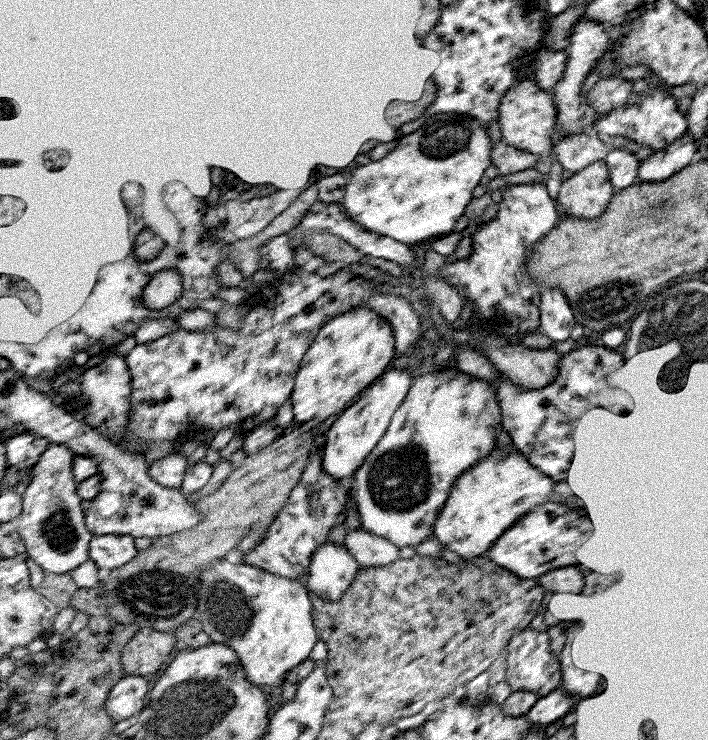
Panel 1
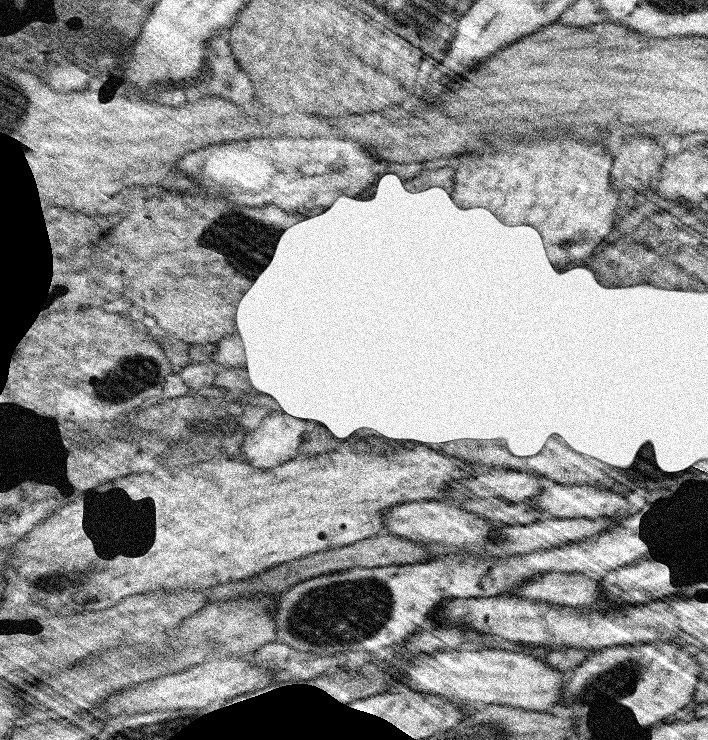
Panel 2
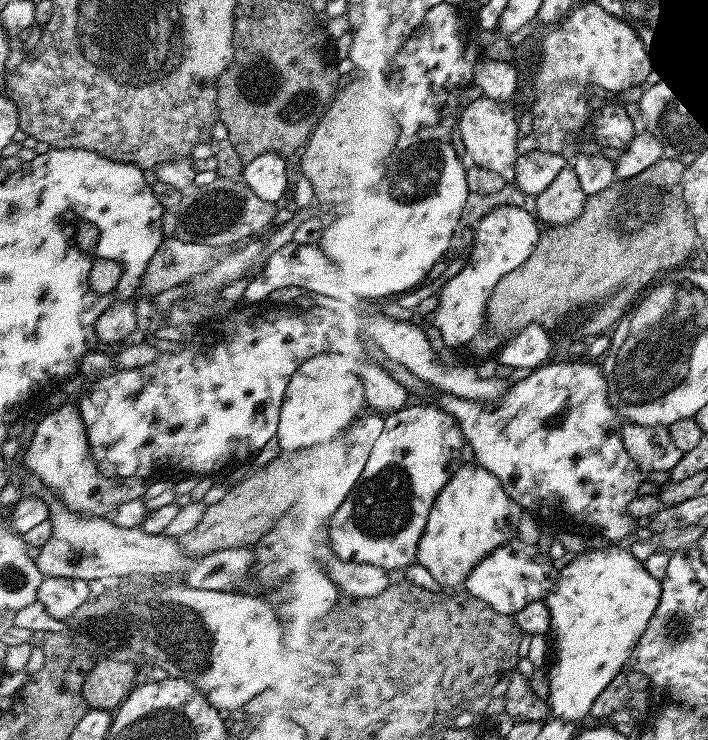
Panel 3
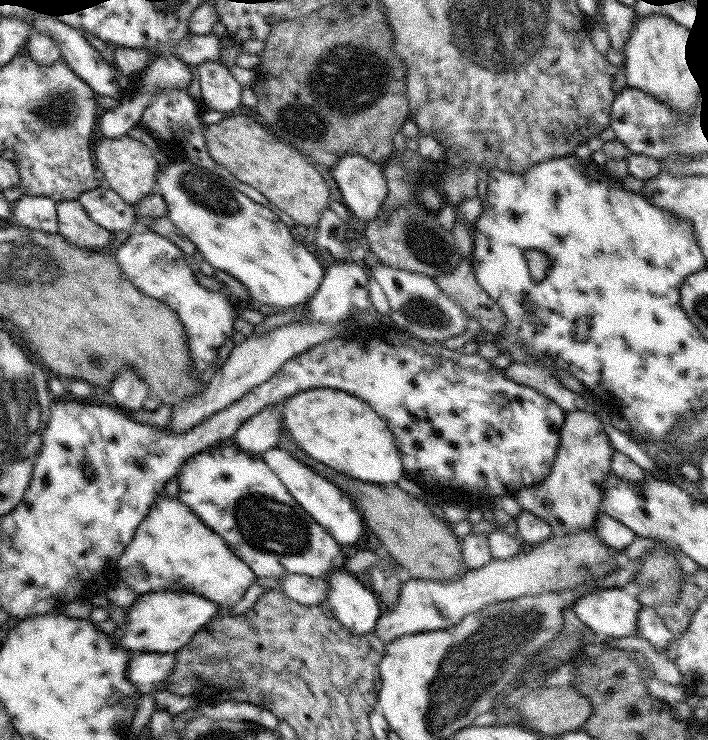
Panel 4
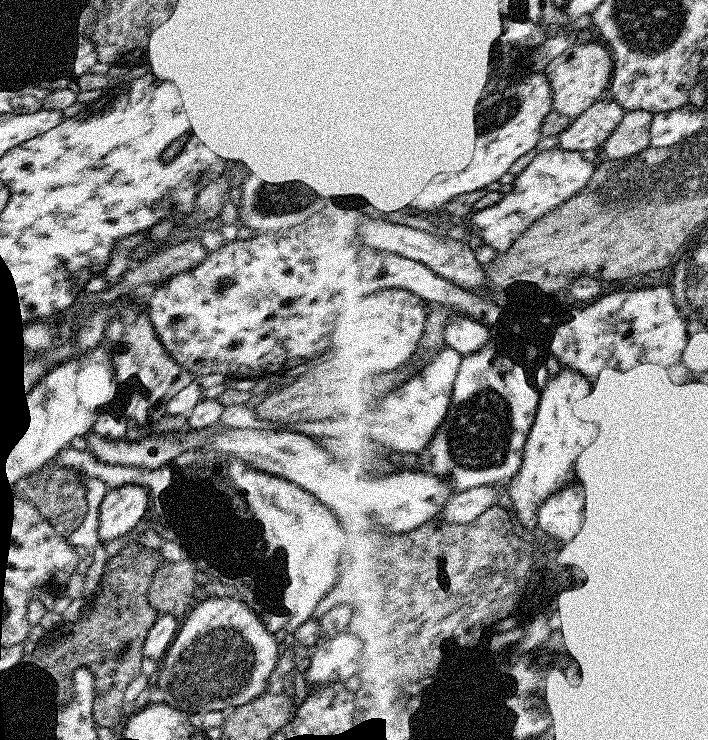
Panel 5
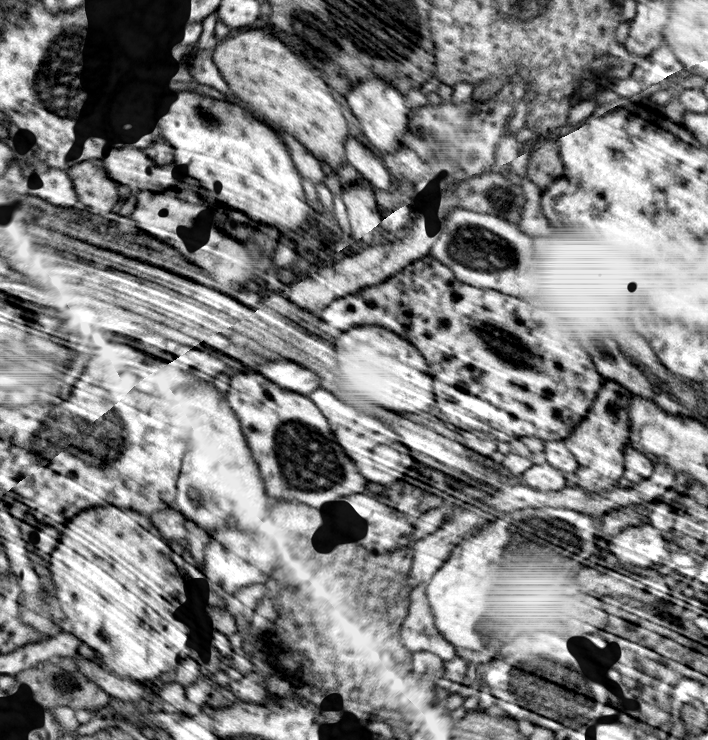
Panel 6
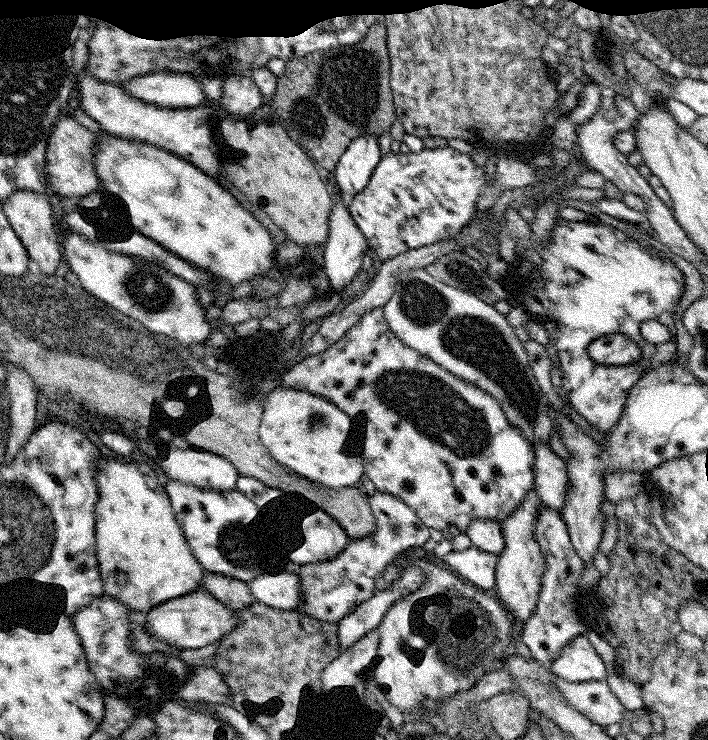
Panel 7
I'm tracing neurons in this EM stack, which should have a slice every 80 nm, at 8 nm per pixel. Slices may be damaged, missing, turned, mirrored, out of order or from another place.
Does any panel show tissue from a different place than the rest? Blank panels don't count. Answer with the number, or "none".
2

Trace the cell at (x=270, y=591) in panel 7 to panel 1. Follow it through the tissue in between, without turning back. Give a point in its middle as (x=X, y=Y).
(x=331, y=568)

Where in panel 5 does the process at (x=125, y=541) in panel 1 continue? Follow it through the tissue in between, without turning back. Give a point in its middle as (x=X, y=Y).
(x=118, y=513)

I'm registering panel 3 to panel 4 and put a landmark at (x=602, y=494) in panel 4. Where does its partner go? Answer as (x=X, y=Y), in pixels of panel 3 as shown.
(x=47, y=499)

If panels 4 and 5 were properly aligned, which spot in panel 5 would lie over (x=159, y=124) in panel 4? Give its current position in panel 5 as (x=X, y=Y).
(x=536, y=43)

